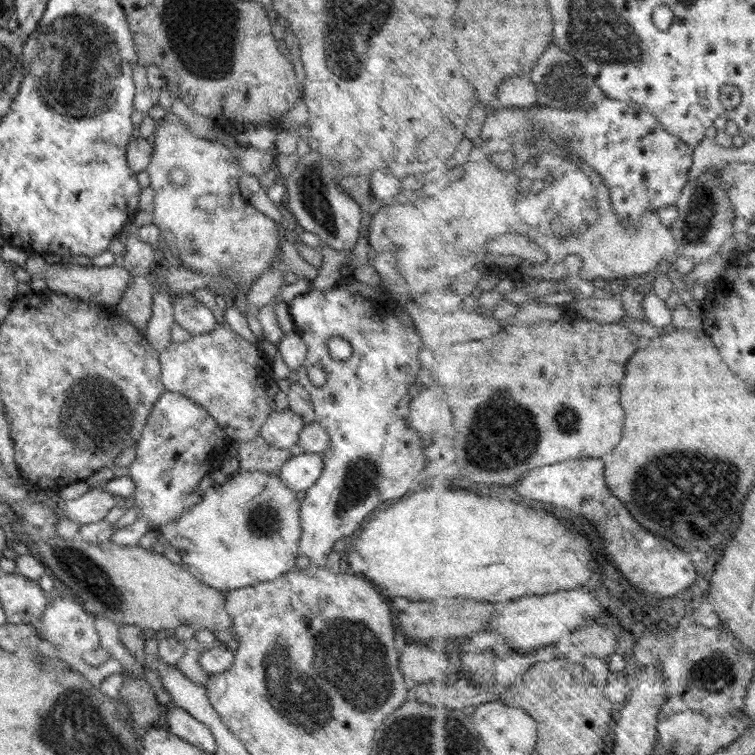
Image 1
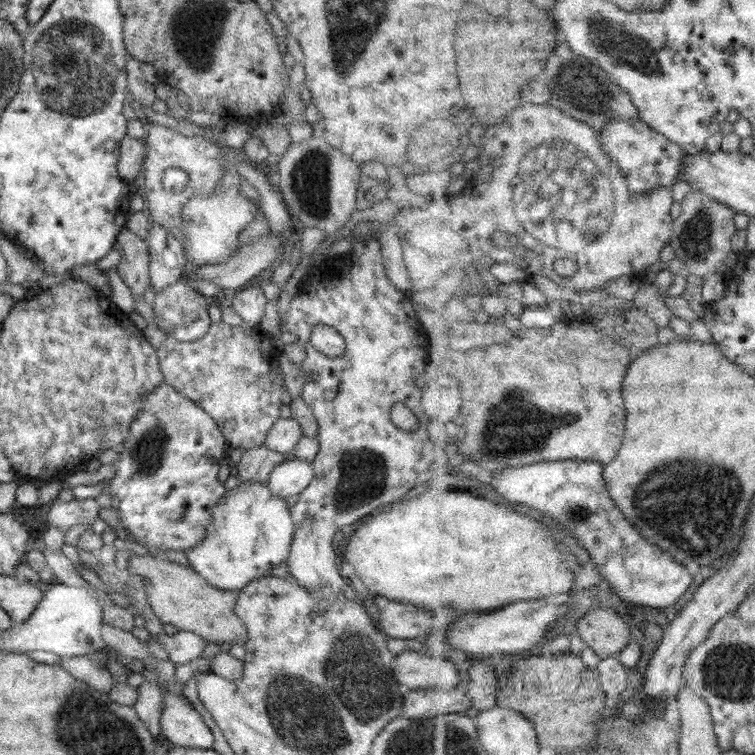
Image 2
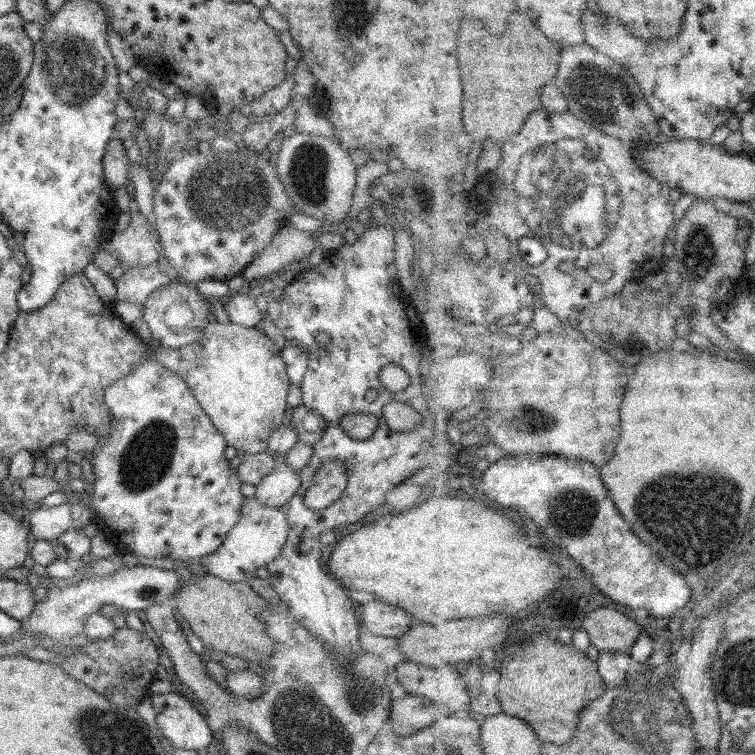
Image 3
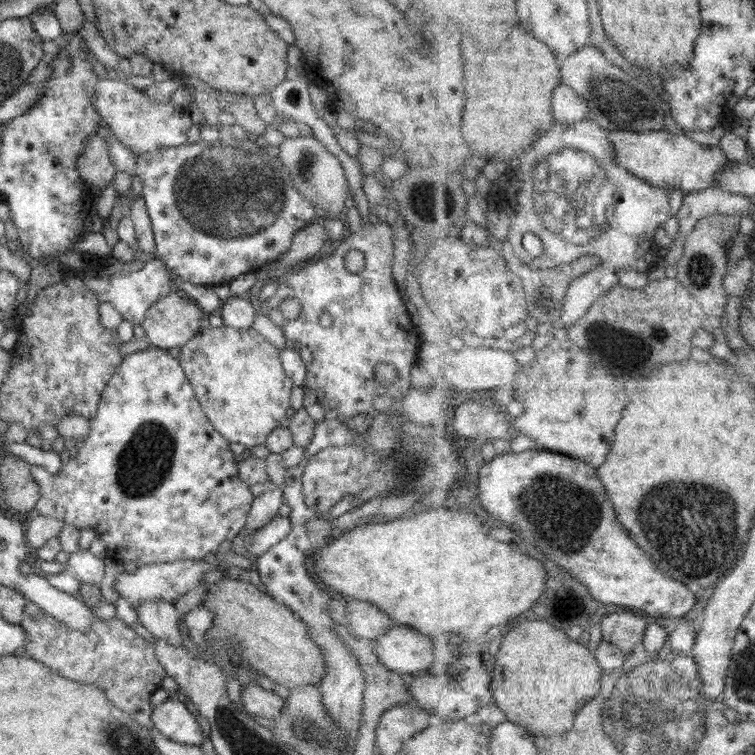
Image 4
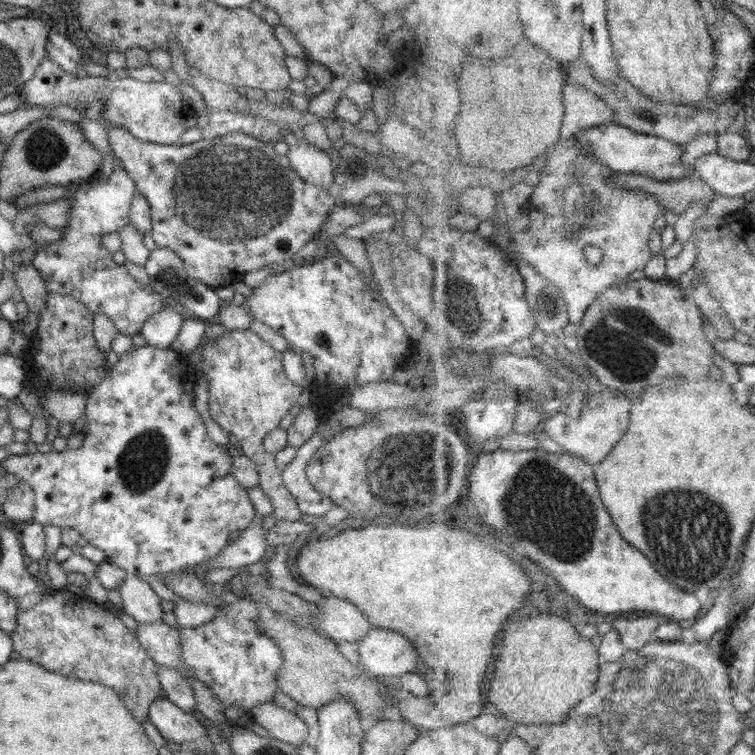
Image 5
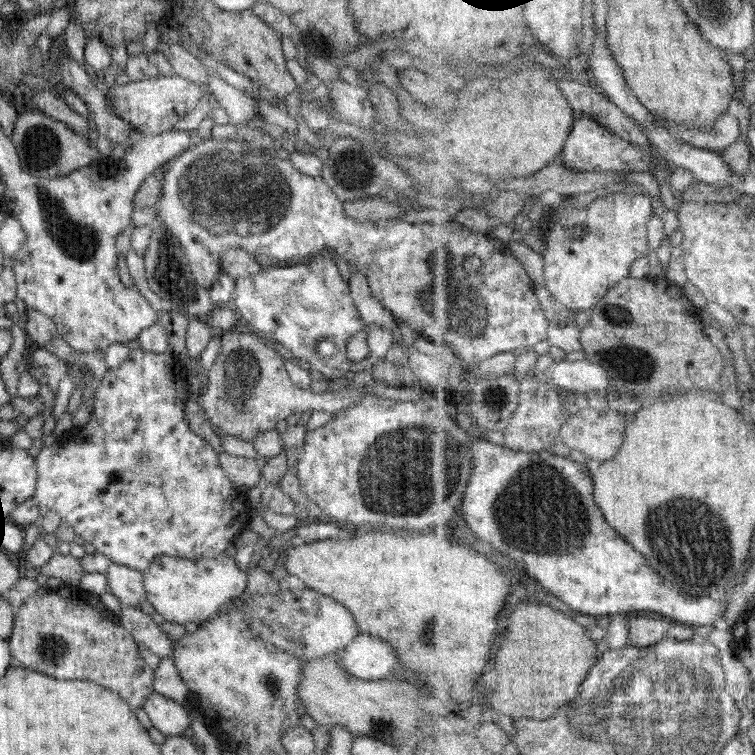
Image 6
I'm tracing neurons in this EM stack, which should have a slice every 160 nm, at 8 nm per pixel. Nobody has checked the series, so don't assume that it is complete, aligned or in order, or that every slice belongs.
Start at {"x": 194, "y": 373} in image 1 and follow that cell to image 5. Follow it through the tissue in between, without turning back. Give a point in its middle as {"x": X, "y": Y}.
{"x": 248, "y": 394}

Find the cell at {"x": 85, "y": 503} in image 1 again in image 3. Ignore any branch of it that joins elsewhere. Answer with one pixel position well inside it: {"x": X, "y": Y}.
{"x": 47, "y": 523}

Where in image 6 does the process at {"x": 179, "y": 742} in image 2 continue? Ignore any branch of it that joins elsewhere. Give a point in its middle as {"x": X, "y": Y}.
{"x": 170, "y": 719}

